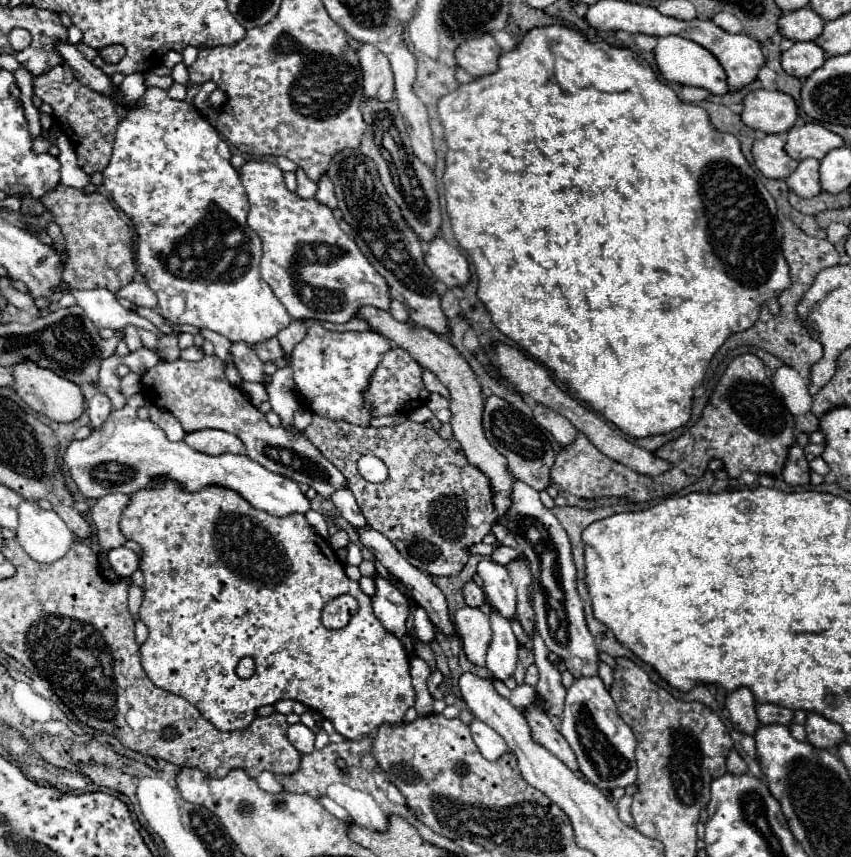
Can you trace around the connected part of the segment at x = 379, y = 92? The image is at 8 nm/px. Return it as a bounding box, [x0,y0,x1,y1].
[358,44,394,102]

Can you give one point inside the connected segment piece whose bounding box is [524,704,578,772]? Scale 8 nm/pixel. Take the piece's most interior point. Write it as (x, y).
(544, 731)

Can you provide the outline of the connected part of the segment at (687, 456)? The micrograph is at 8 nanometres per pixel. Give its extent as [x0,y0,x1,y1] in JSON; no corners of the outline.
[552,354,794,502]

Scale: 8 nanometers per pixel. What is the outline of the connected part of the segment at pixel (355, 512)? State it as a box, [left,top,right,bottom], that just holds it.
[330,490,366,528]

